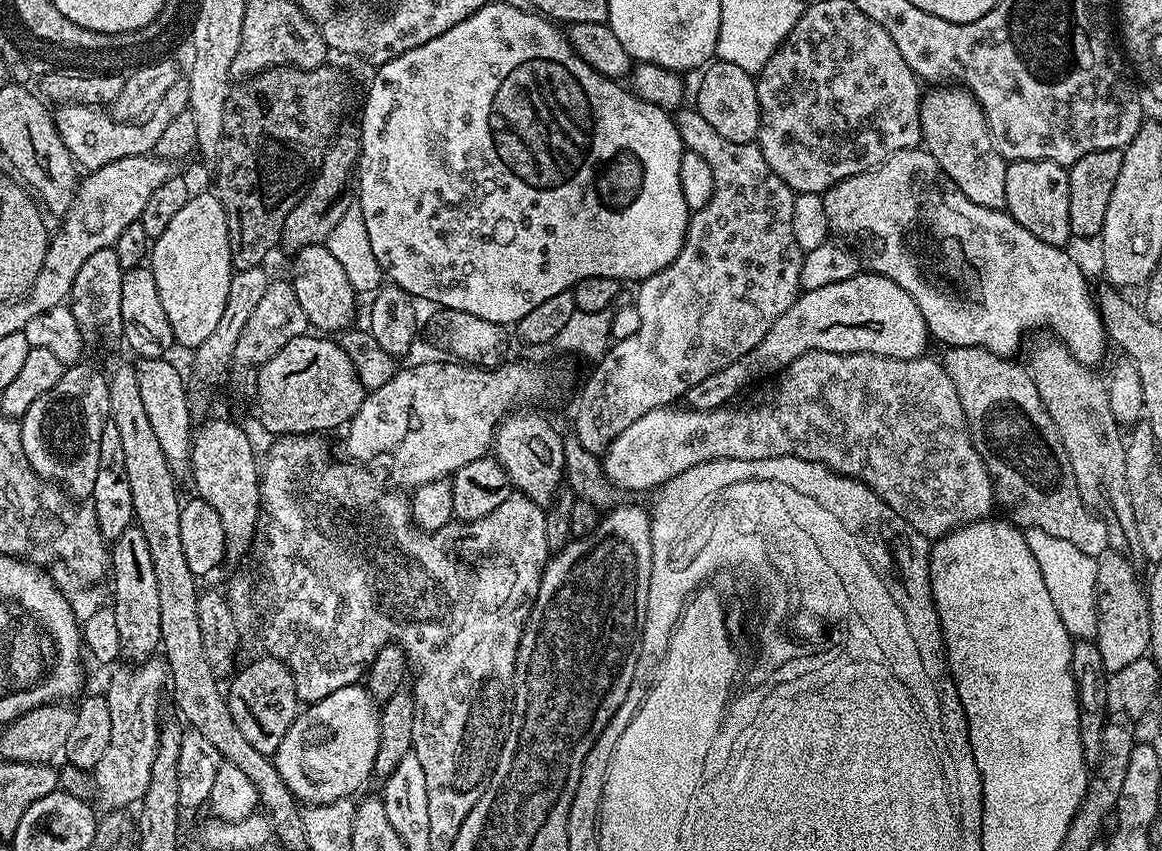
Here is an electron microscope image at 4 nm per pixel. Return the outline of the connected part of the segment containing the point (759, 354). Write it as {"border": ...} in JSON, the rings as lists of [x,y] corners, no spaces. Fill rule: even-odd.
{"border":[[[861,270],[856,275],[818,290],[801,291],[800,295],[766,330],[766,338],[742,358],[730,362],[722,370],[702,378],[698,386],[690,386],[682,400],[695,412],[712,412],[723,408],[750,380],[770,372],[779,373],[807,352],[837,352],[874,354],[895,360],[913,360],[929,350],[930,333],[918,310],[918,302],[890,278],[871,270]]]}

